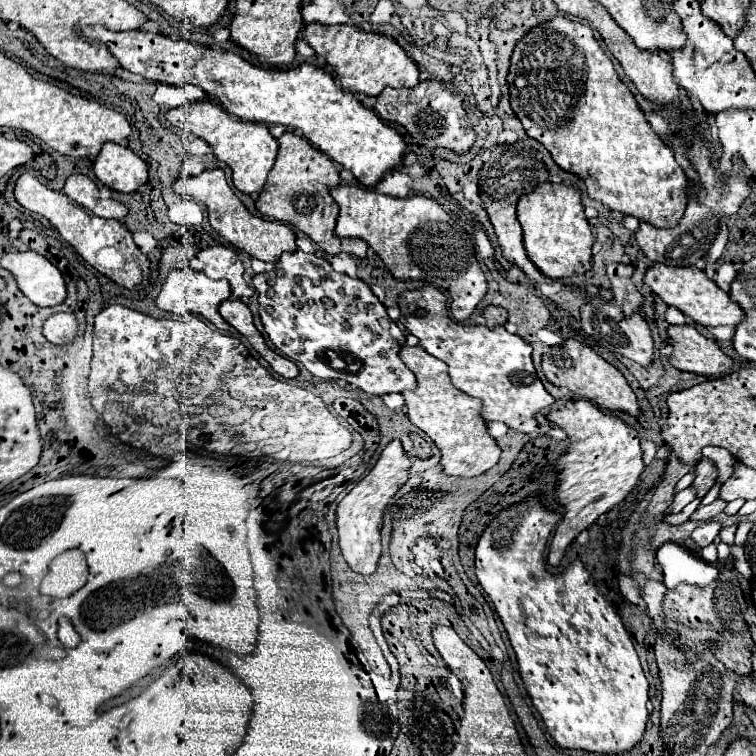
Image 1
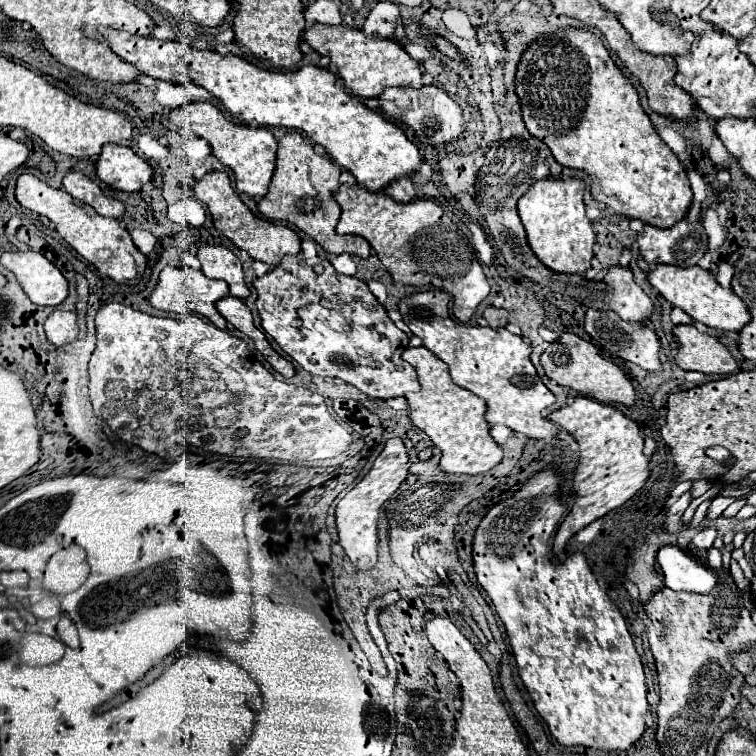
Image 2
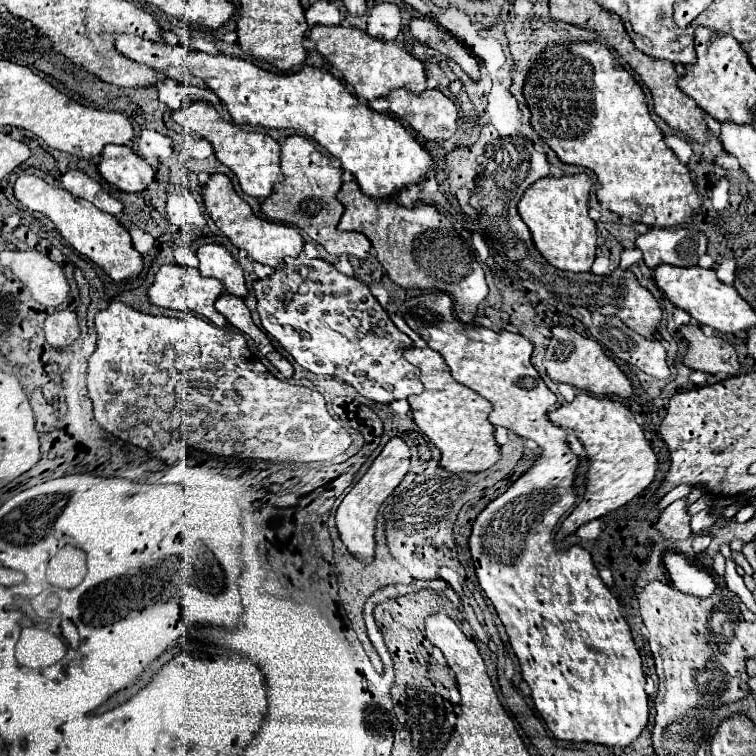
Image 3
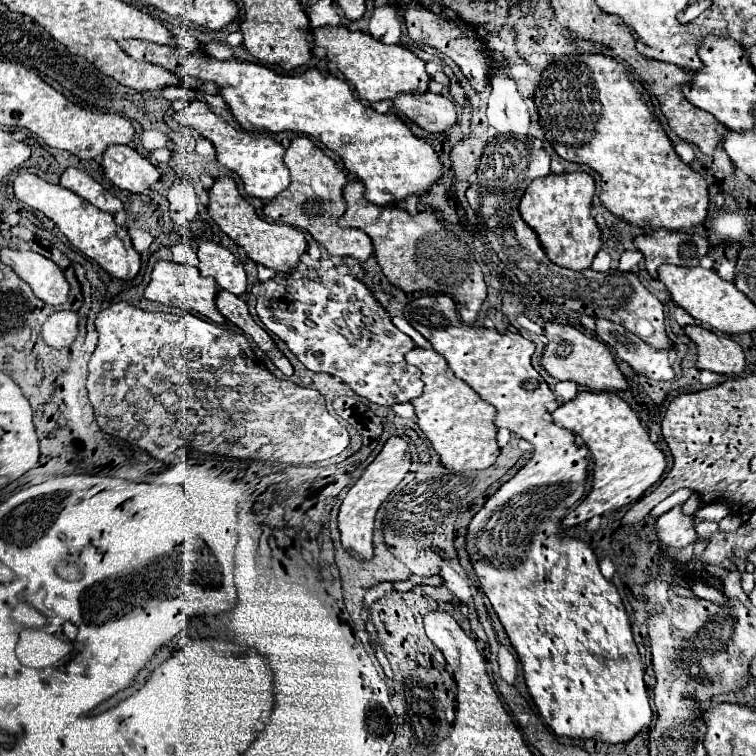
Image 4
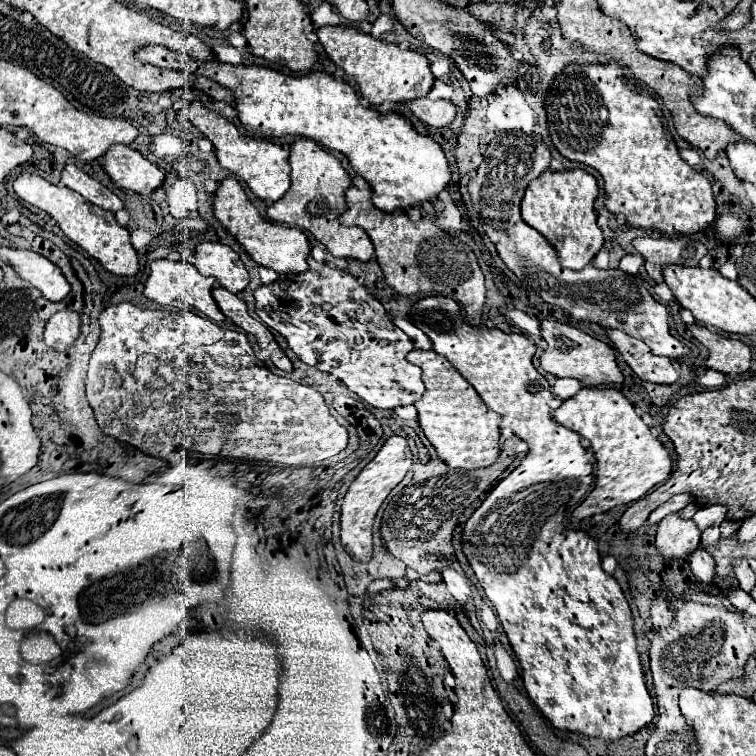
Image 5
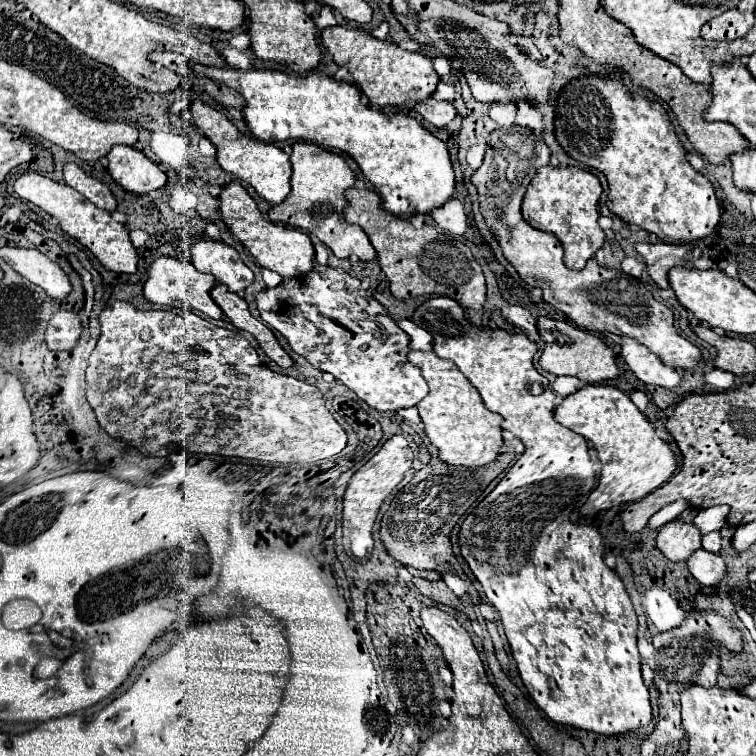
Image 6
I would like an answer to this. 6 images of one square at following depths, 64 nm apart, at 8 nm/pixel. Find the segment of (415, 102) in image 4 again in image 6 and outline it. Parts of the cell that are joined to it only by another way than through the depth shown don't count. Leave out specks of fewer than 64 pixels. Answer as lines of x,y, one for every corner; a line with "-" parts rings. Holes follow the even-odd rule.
434,98
418,102
414,108
422,114
424,120
428,120
430,124
434,124
436,128
448,126
454,120
454,116
456,116
454,104
450,104
450,102
438,102

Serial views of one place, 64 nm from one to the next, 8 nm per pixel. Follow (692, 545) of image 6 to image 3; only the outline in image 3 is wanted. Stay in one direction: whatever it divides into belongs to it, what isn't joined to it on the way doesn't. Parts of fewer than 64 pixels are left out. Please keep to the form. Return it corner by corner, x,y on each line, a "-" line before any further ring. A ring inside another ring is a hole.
686,498
672,502
660,514
656,528
662,534
662,538
666,538
670,542
688,540
692,536
692,530
690,530
690,514
686,510

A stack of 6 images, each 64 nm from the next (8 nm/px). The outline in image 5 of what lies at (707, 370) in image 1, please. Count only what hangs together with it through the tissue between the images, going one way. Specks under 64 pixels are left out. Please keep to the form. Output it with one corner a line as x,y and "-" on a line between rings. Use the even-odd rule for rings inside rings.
698,324
688,326
688,330
692,332
692,336
698,342
702,342
710,350
710,356
706,360
708,368
724,372
728,376
738,376
738,374
744,374
750,370
752,350
744,342
722,336
714,330
708,330

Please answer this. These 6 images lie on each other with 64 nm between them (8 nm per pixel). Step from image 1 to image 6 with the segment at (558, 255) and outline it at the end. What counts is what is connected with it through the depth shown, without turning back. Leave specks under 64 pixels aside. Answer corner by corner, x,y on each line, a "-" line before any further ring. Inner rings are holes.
544,166
538,168
536,176
526,188
522,214
530,226
556,234
564,246
564,264
568,268
582,270
582,266
604,244
604,232
598,226
600,196
602,186
592,172
574,166

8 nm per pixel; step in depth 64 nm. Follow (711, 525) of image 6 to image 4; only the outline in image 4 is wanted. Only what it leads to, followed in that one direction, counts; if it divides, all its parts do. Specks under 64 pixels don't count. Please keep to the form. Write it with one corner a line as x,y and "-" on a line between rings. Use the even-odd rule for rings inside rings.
706,504
706,506
702,506
700,510
698,510
694,514
694,522
710,522
710,520
714,520
714,522
718,522
718,520
722,520
724,516
728,516
728,506
724,506
724,504

